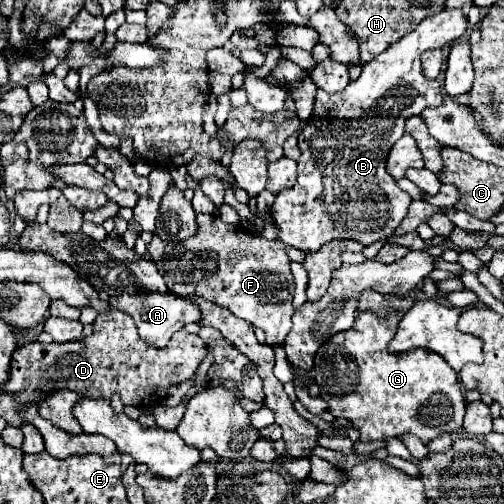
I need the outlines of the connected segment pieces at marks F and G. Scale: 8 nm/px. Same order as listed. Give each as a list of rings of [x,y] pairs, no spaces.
[[[198,215],[198,237],[192,237],[184,243],[174,241],[162,241],[160,237],[152,237],[148,245],[148,253],[162,273],[168,289],[172,289],[180,297],[198,295],[204,297],[230,313],[234,313],[238,319],[248,321],[254,327],[260,327],[266,333],[266,343],[276,345],[286,339],[286,335],[292,329],[292,297],[294,297],[294,277],[290,273],[290,257],[286,253],[286,243],[276,239],[268,241],[260,237],[254,231],[248,231],[240,223],[224,223],[220,217],[212,215]]]
[[[360,311],[354,325],[348,331],[340,331],[332,335],[318,353],[348,353],[336,355],[334,359],[322,361],[316,359],[314,363],[314,381],[320,387],[320,397],[328,401],[330,413],[338,419],[348,419],[354,429],[360,431],[360,441],[374,441],[374,439],[388,439],[400,437],[402,433],[416,435],[422,443],[432,441],[442,433],[452,433],[462,427],[464,419],[464,391],[458,383],[458,375],[442,357],[429,349],[416,348],[398,355],[388,351],[388,343],[397,331],[402,319],[400,313],[390,313],[386,317],[378,317],[372,311]]]

